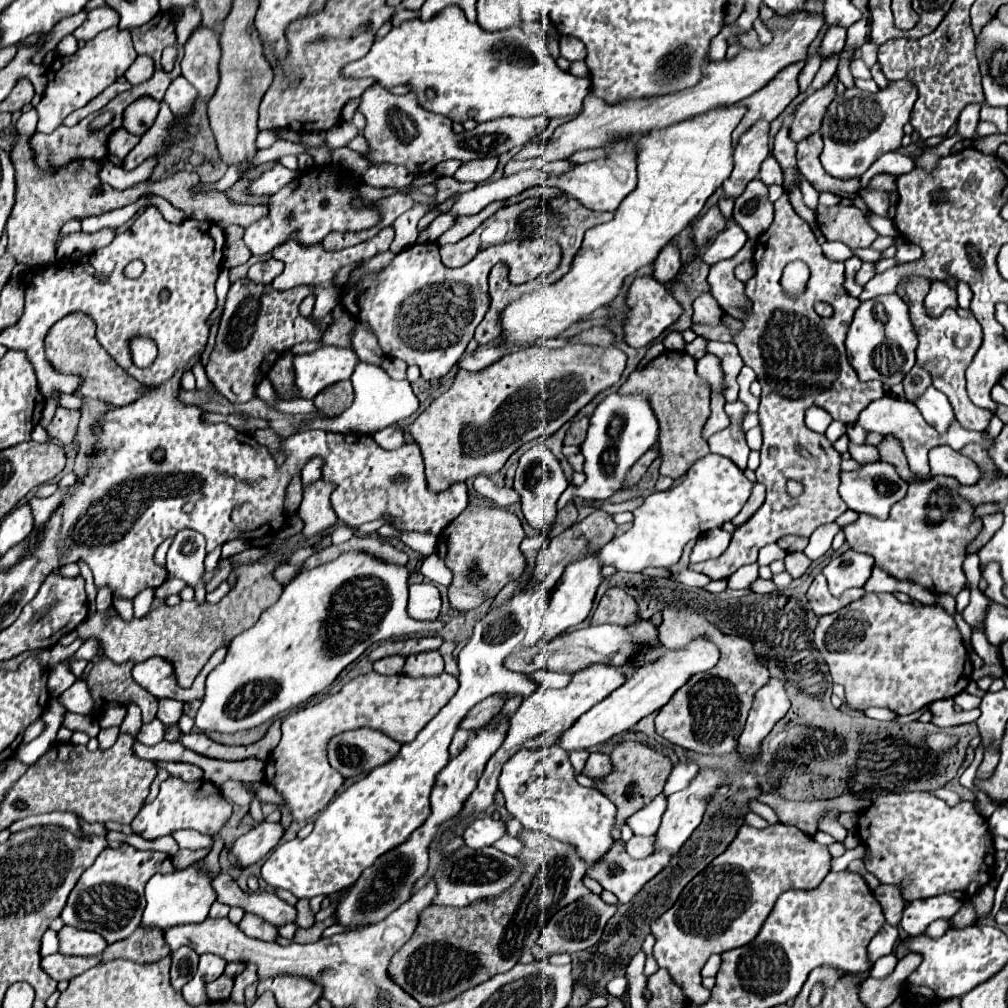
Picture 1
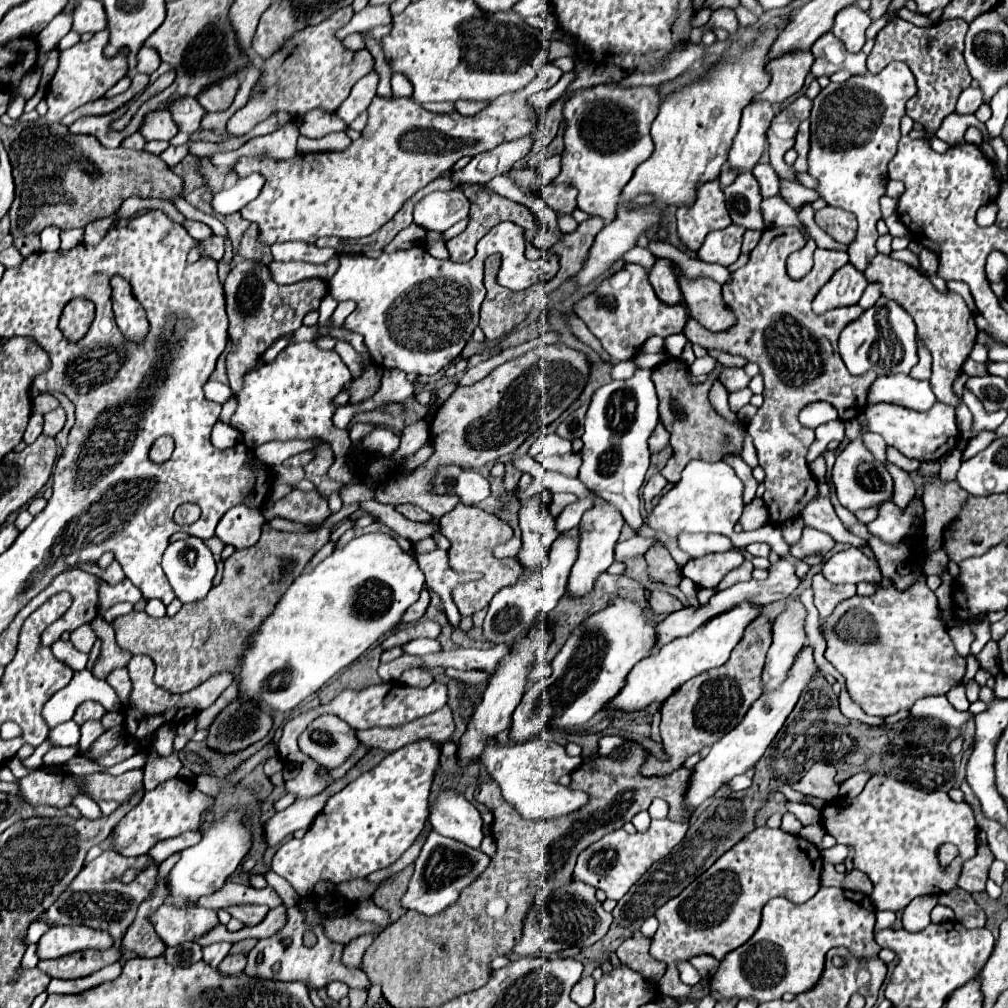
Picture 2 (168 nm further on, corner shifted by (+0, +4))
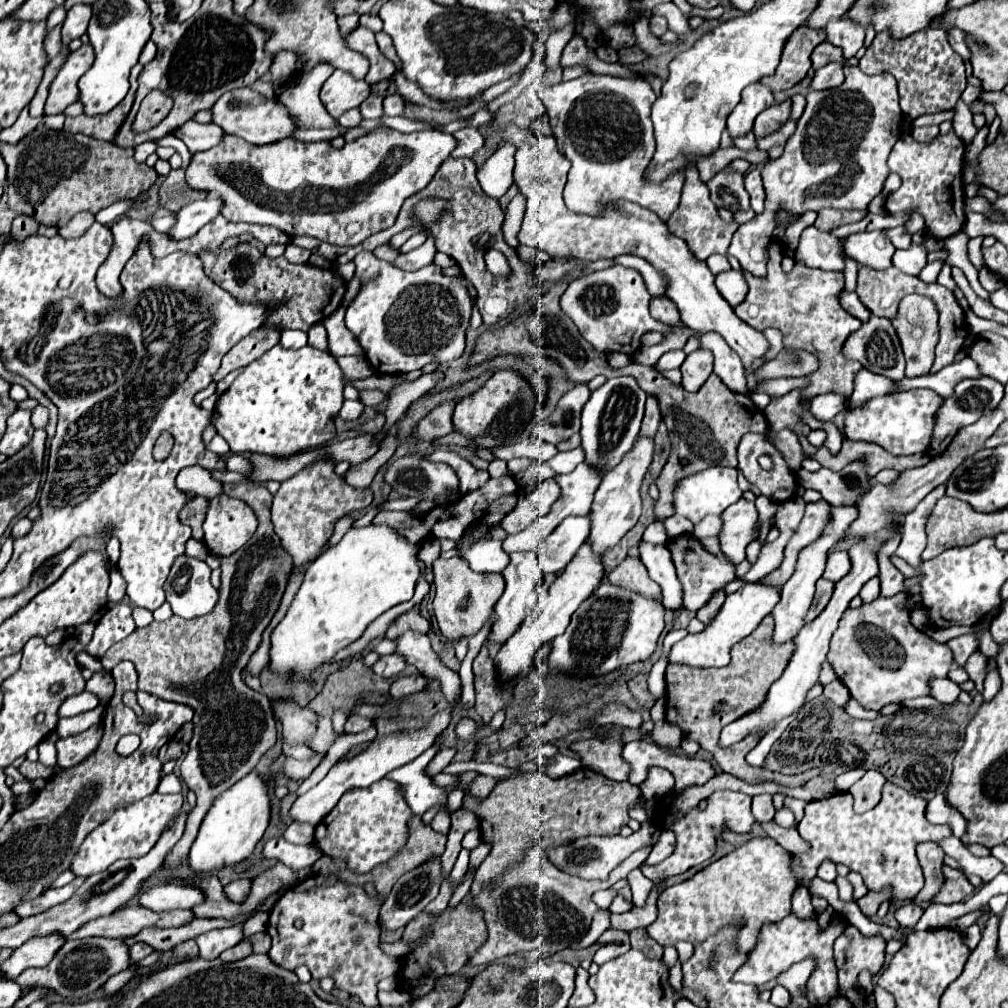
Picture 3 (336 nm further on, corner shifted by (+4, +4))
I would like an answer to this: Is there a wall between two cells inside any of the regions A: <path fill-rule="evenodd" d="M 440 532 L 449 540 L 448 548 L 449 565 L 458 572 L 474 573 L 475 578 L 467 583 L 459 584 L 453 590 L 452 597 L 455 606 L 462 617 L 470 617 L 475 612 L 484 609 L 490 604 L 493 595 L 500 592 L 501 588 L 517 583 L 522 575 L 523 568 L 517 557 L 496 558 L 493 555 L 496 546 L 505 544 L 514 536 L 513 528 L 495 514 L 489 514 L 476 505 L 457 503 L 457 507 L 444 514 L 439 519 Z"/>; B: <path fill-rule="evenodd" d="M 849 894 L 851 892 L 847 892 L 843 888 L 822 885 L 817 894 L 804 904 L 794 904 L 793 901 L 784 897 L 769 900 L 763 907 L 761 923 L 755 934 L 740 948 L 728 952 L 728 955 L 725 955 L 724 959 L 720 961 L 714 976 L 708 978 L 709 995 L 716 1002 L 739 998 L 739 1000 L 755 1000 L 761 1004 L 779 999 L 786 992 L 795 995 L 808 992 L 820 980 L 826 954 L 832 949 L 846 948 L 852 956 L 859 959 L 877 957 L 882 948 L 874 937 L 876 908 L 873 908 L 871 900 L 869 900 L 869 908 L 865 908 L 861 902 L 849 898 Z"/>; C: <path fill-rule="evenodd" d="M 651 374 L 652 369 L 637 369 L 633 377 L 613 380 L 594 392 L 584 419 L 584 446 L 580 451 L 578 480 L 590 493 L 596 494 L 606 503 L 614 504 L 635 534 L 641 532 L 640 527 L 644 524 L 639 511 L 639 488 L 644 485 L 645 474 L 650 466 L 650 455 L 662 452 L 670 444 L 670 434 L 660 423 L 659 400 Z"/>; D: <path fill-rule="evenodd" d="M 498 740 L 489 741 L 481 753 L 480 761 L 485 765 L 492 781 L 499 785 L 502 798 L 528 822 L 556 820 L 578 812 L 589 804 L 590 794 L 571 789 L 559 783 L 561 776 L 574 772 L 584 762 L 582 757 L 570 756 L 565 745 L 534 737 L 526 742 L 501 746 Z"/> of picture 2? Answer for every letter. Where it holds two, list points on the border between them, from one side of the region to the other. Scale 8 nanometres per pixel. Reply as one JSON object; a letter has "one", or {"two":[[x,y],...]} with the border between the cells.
{"A":"one","B":"one","C":{"two":[[659,423],[648,437],[647,445],[650,454]]},"D":"one"}

